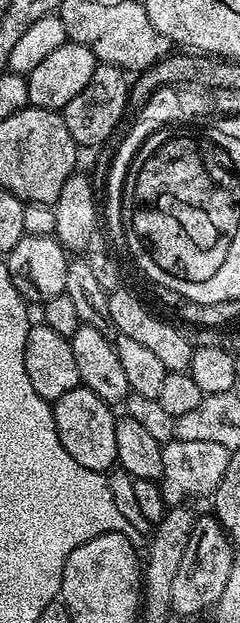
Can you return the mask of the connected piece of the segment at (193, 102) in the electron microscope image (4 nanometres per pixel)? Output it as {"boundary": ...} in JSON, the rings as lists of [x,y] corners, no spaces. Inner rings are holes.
{"boundary":[[[160,85],[150,92],[151,99],[147,102],[147,107],[139,114],[139,119],[135,123],[126,127],[126,136],[115,152],[110,155],[111,163],[107,166],[107,183],[101,186],[101,222],[107,225],[107,238],[115,246],[126,247],[127,233],[125,232],[125,220],[123,219],[123,185],[127,179],[129,168],[149,135],[156,130],[166,127],[168,124],[183,124],[190,114],[203,116],[207,110],[203,105],[203,95],[201,92],[196,94],[182,94],[183,90],[178,85]]]}

